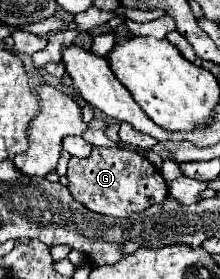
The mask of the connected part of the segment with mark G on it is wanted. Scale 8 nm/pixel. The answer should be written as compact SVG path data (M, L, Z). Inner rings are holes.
M92 148L88 158L70 158L66 176L72 198L88 210L106 216L126 218L148 206L162 204L168 196L168 186L160 172L146 160L146 156L126 148Z

